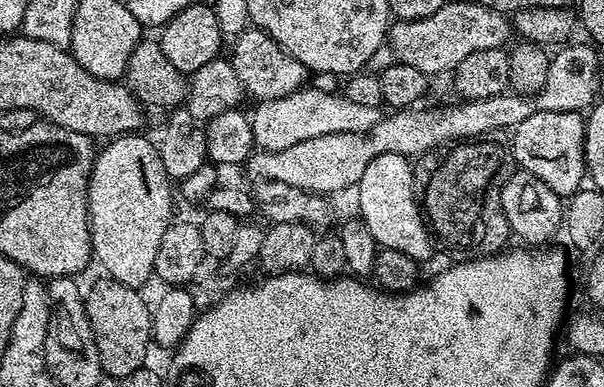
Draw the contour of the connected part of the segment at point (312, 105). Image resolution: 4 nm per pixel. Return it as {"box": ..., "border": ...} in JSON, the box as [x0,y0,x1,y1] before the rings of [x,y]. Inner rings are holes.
{"box":[250,86,385,151],"border":[[[305,86],[289,95],[279,98],[260,100],[251,110],[250,122],[254,142],[259,150],[279,151],[301,141],[329,135],[331,133],[365,133],[381,122],[385,112],[380,105],[353,102],[344,93],[335,94],[321,88]]]}

